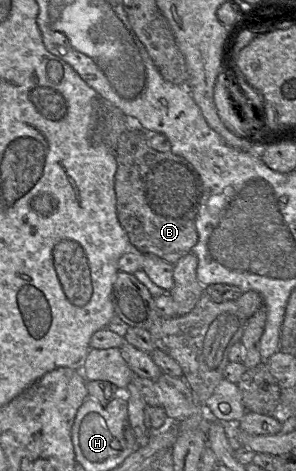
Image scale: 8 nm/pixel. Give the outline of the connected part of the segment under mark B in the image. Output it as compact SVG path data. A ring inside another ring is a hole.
M126 129L115 149L117 169L114 177L117 218L126 231L130 243L143 254L156 255L175 264L192 251L198 241L196 217L203 194L203 185L194 167L171 151L159 152L148 144L148 133L142 129Z

